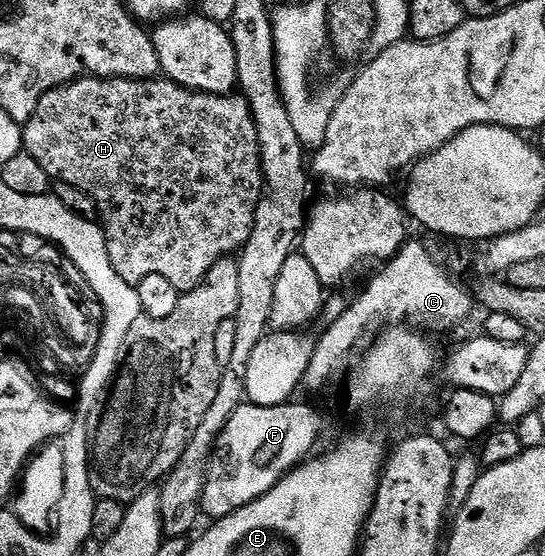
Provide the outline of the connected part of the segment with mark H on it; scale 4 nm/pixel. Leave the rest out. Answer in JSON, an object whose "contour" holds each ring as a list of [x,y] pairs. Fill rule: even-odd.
{"contour":[[[84,75],[79,80],[59,86],[39,98],[35,114],[31,114],[31,118],[23,125],[23,148],[31,154],[31,158],[35,158],[35,162],[39,162],[39,166],[43,166],[43,170],[47,170],[50,181],[75,186],[75,190],[83,190],[83,194],[95,202],[111,266],[115,266],[115,274],[119,274],[123,282],[135,286],[147,278],[147,274],[159,274],[169,279],[171,286],[183,294],[204,284],[205,275],[215,266],[215,262],[232,257],[244,248],[253,229],[255,210],[265,187],[265,176],[261,172],[259,130],[244,96],[197,92],[166,78],[118,80]]]}

